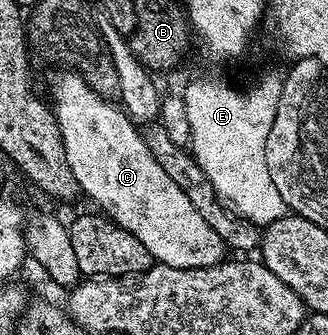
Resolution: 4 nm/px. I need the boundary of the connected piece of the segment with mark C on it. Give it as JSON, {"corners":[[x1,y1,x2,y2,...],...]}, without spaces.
{"corners":[[60,69,52,79,51,106,56,113,58,129,62,133,62,145,66,149,70,171,74,173,77,188,84,191,97,203,99,210,122,229,134,233,142,245,151,253,157,264,174,269,202,269,216,267,225,262,226,246,205,218,194,209,193,202,179,188,177,182,158,165,147,148,141,128,113,100,104,99,90,89,77,71]]}

